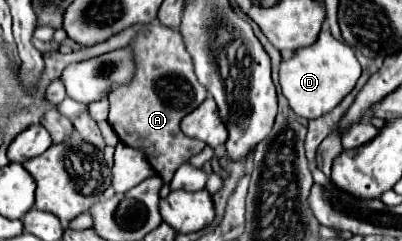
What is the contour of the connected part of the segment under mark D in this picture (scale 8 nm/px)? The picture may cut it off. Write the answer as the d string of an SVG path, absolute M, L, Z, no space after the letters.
M327 27L321 29L317 41L309 47L301 47L295 55L281 63L279 67L279 83L283 95L289 101L289 107L305 119L317 119L337 107L345 95L349 95L361 77L361 65L355 57L351 45L337 41Z

